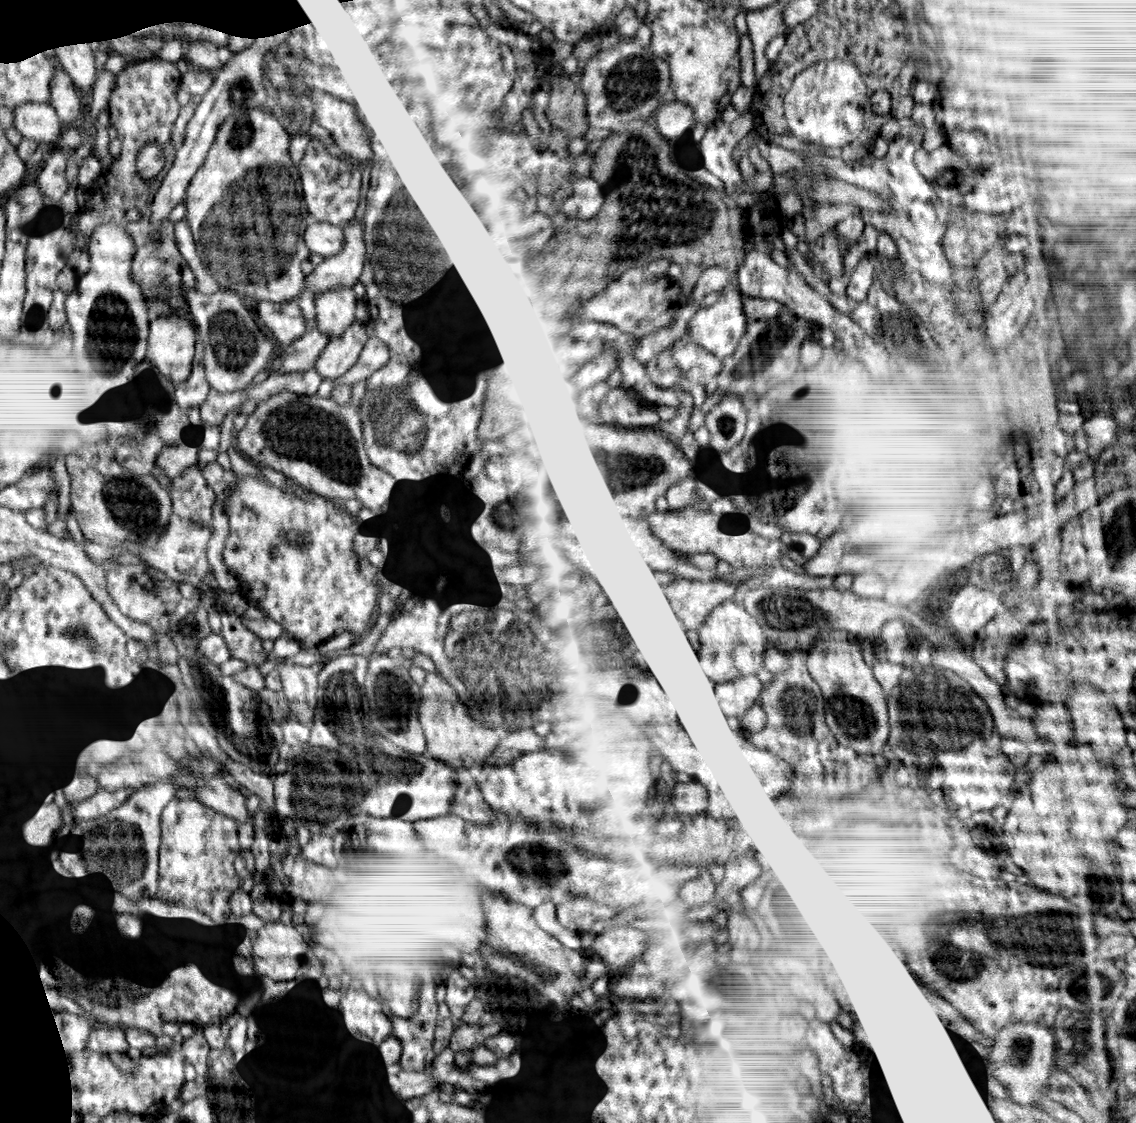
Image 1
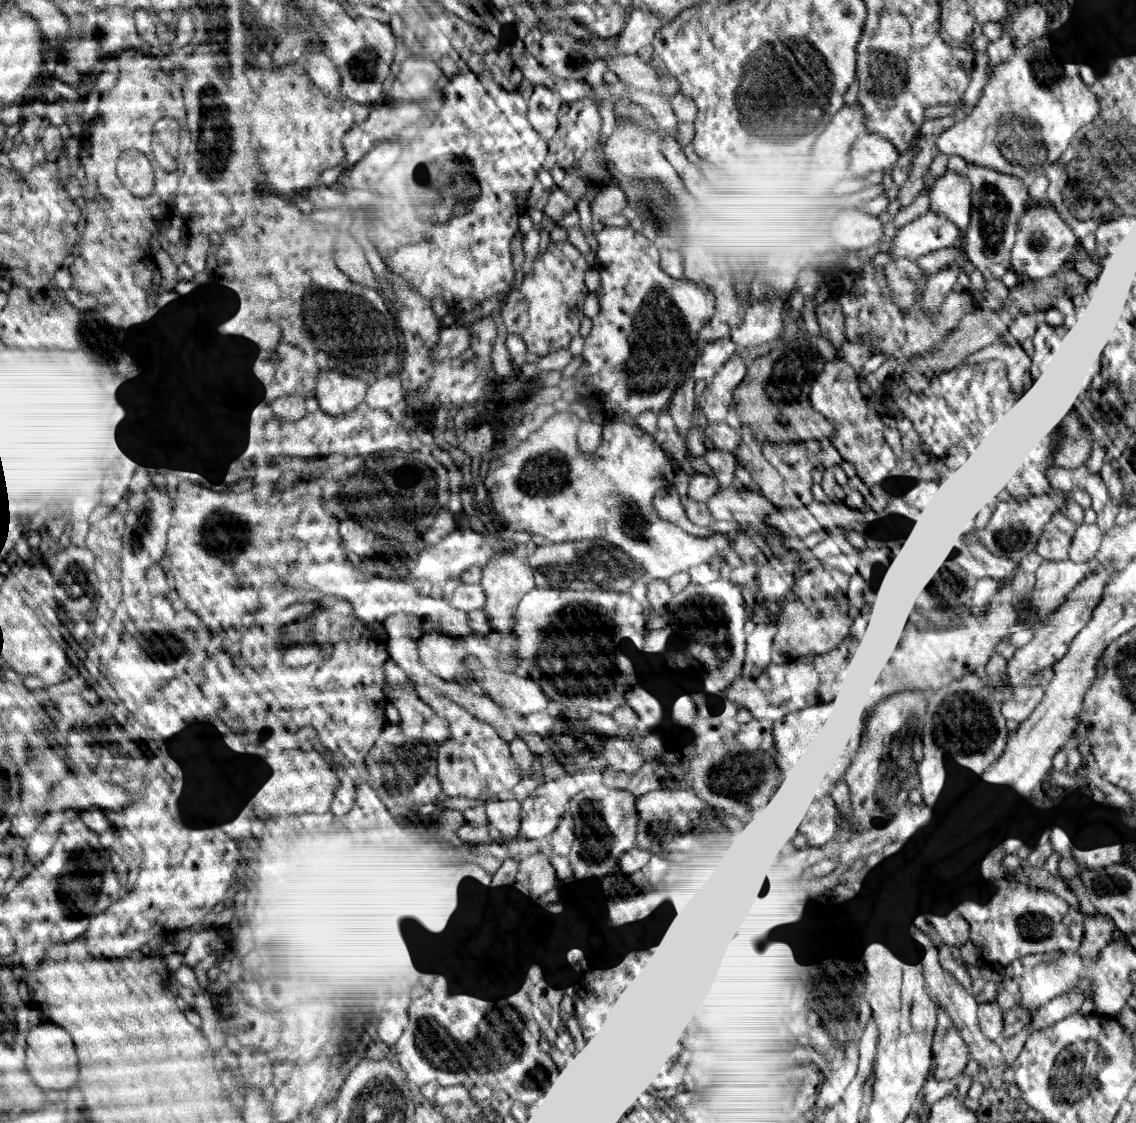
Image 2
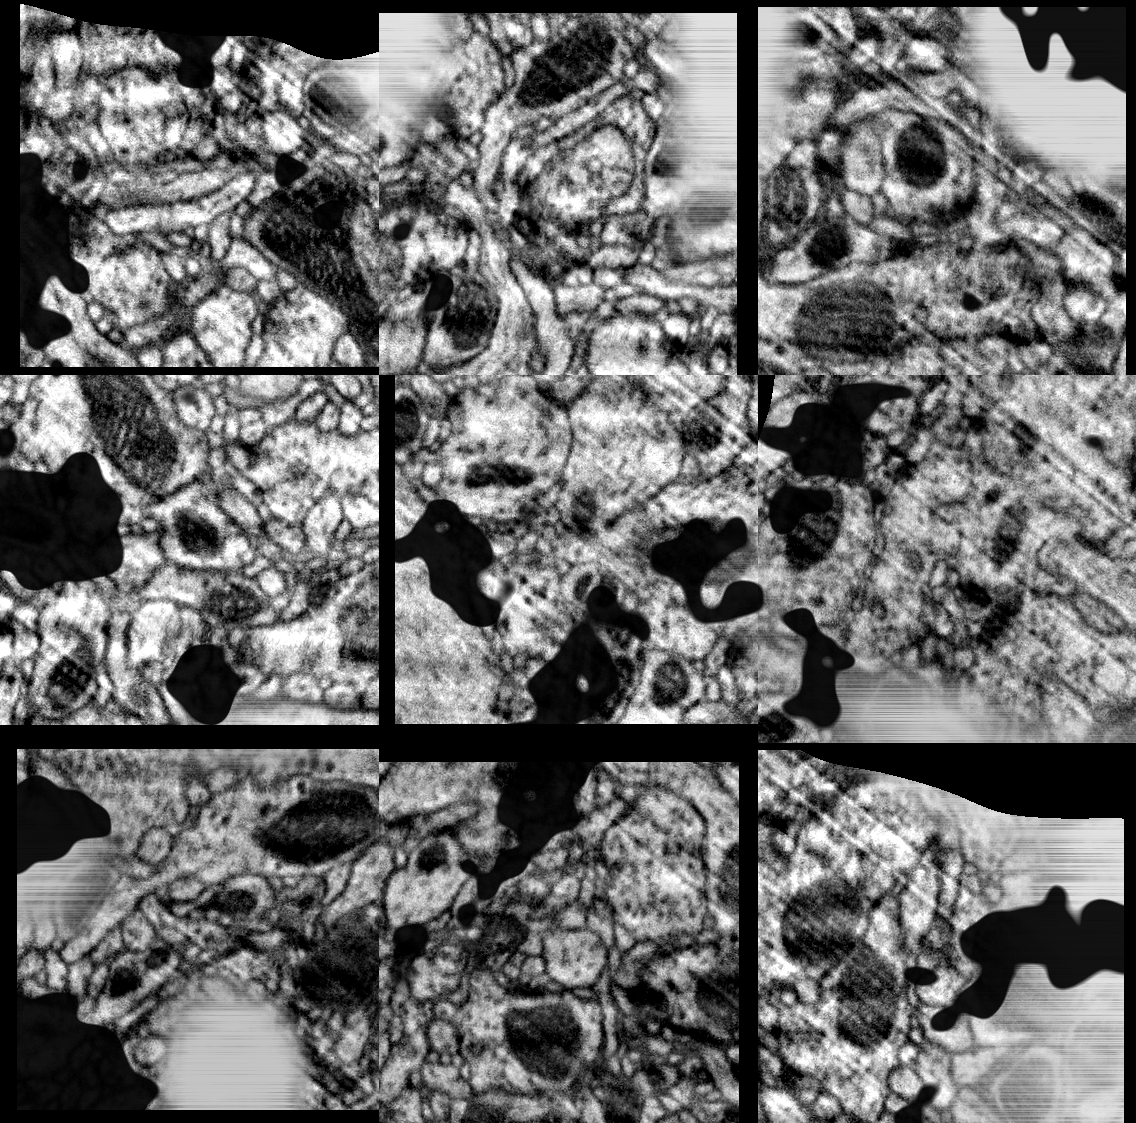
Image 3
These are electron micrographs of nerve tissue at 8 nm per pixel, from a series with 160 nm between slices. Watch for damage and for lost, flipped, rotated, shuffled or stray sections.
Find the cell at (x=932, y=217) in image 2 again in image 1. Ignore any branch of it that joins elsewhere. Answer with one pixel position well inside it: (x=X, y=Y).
(x=286, y=322)

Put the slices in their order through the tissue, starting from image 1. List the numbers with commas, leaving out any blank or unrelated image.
1, 3, 2

